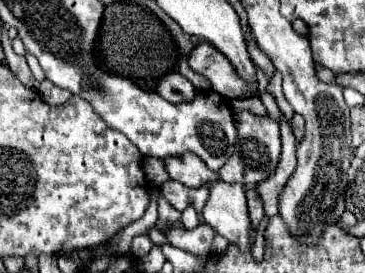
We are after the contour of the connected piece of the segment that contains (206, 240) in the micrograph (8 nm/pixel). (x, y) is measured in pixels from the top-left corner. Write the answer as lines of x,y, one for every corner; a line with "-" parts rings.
201,222
193,230
185,230
181,226
173,226
167,230
167,240
171,246
193,252
193,254
209,254
215,236
217,232
205,222

